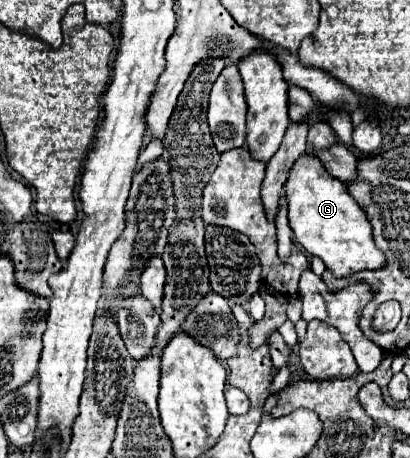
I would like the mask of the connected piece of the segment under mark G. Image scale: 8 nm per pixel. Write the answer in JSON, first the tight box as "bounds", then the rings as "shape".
{"bounds":[285,154,387,278],"shape":[[[303,154],[293,168],[289,170],[289,180],[285,184],[287,192],[287,202],[289,202],[289,226],[295,234],[295,240],[311,254],[323,260],[323,264],[337,276],[337,278],[347,278],[353,276],[361,270],[377,270],[387,264],[385,254],[375,246],[373,234],[371,234],[371,224],[367,220],[367,214],[359,208],[359,204],[349,196],[347,188],[343,182],[335,180],[323,164],[315,156]]]}

